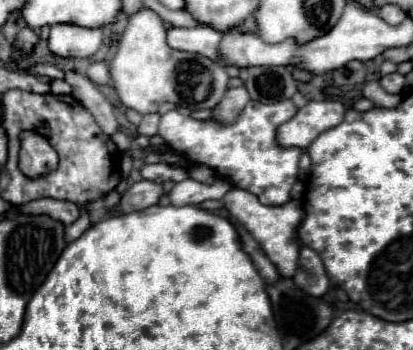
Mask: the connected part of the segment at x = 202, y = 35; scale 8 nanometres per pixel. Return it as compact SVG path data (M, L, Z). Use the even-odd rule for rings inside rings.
M196 26L196 28L168 28L166 40L168 46L182 52L202 54L206 58L218 58L218 42L222 38L222 32L216 32L208 26Z

